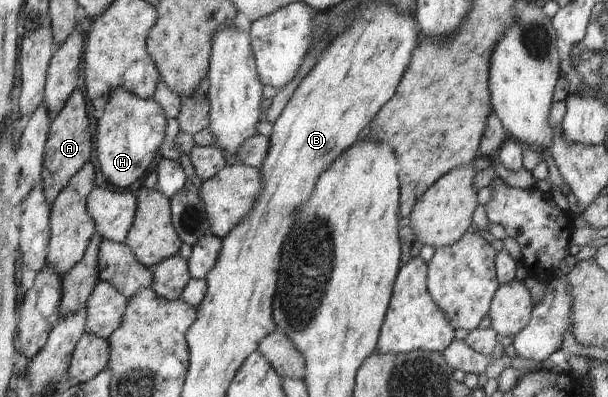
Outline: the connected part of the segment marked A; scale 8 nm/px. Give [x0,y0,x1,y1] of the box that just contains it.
[41,83,92,205]

